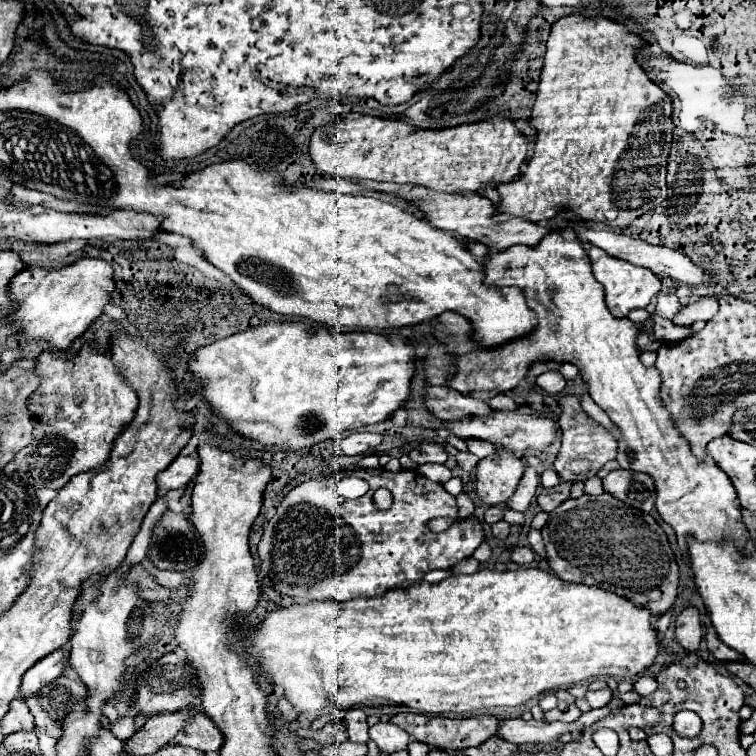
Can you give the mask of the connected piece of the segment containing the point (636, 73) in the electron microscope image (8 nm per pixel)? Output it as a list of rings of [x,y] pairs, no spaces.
[[[582,14],[560,18],[550,32],[550,38],[546,42],[546,56],[544,56],[544,68],[540,74],[540,86],[536,94],[536,104],[532,108],[532,120],[530,126],[536,130],[536,142],[534,142],[534,156],[528,162],[528,170],[520,174],[518,180],[506,186],[498,186],[500,202],[496,206],[496,216],[494,222],[506,222],[508,218],[524,218],[530,222],[542,222],[542,220],[552,220],[560,210],[572,210],[580,220],[584,222],[602,222],[612,228],[624,230],[628,228],[638,216],[654,210],[664,198],[666,198],[666,160],[670,154],[670,144],[672,144],[672,102],[670,96],[654,84],[644,70],[640,70],[640,64],[636,62],[636,50],[642,48],[644,42],[636,36],[630,34],[622,24],[614,20],[606,20],[602,16],[596,18],[586,18]]]

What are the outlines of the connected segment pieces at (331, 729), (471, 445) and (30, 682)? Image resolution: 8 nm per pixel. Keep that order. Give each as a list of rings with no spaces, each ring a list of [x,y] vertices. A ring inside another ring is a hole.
[[[330,722],[328,726],[324,726],[324,728],[318,730],[318,732],[302,730],[300,726],[294,726],[294,724],[290,724],[290,728],[292,728],[292,732],[298,734],[300,738],[310,738],[310,740],[322,744],[322,746],[328,746],[328,744],[340,744],[340,742],[346,740],[346,730],[344,730],[342,722]]]
[[[466,442],[466,444],[468,444],[468,450],[470,450],[472,454],[476,454],[478,458],[492,456],[492,454],[498,450],[498,446],[490,444],[490,442]]]
[[[68,646],[54,650],[52,654],[48,654],[46,658],[42,658],[38,664],[34,664],[34,668],[30,668],[24,676],[22,676],[22,686],[18,690],[18,698],[24,700],[36,692],[40,692],[44,686],[48,686],[54,678],[58,678],[64,670],[64,656],[68,652]]]

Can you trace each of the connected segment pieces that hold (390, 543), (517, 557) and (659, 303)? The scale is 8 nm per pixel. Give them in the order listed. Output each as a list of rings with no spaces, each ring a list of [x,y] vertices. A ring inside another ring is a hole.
[[[354,470],[354,476],[368,480],[370,490],[358,500],[340,500],[336,494],[338,478],[318,478],[306,480],[292,488],[282,504],[276,508],[274,518],[266,524],[262,540],[258,544],[258,556],[262,560],[262,572],[272,580],[276,592],[302,598],[302,600],[350,600],[356,596],[380,596],[386,590],[400,586],[402,582],[422,580],[430,570],[450,570],[460,560],[470,558],[472,552],[482,544],[484,530],[476,518],[454,520],[454,524],[436,534],[428,528],[428,522],[438,516],[454,518],[456,498],[444,490],[442,484],[430,482],[414,470],[400,470],[398,474],[382,470],[380,474],[370,474],[366,470]],[[378,488],[388,488],[392,492],[392,506],[388,510],[378,510],[372,496]]]
[[[514,548],[512,552],[512,562],[516,562],[518,566],[528,566],[534,562],[534,552],[532,548]]]
[[[658,294],[658,298],[656,298],[656,312],[654,314],[672,320],[678,314],[680,308],[682,306],[680,306],[676,294]]]

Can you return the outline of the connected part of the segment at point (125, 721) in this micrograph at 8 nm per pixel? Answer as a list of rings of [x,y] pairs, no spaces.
[[[118,718],[114,724],[110,724],[110,730],[112,734],[118,738],[118,740],[128,740],[136,730],[134,730],[134,718]]]

